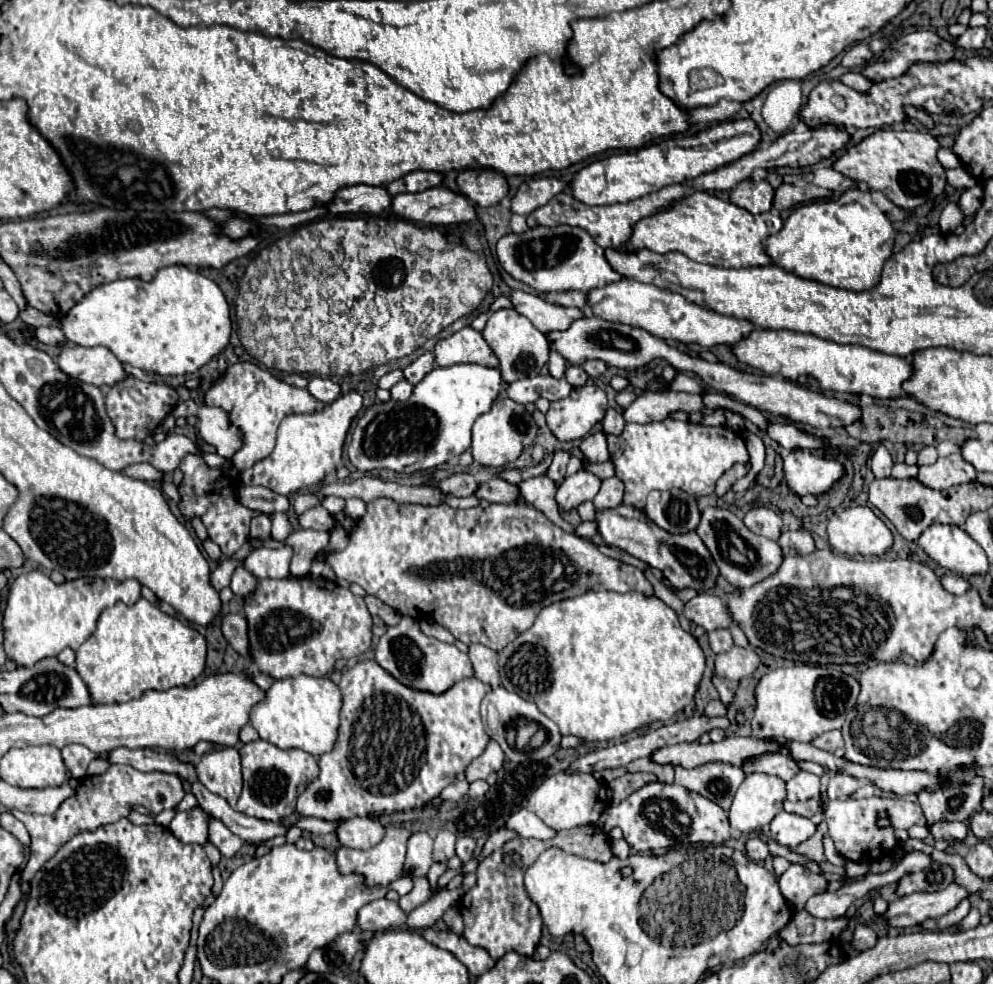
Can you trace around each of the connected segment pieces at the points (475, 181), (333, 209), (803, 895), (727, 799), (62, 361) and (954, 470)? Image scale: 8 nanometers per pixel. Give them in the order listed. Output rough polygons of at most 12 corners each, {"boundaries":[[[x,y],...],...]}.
{"boundaries":[[[465,169],[457,187],[479,207],[497,205],[509,191],[493,169]],[[343,187],[325,203],[329,215],[379,215],[385,187]],[[791,865],[779,879],[793,911],[827,891],[827,879],[803,865]],[[727,763],[675,767],[677,785],[729,811],[743,769]],[[63,347],[55,363],[97,387],[125,377],[107,347]],[[957,451],[921,465],[917,481],[931,489],[975,481]]]}

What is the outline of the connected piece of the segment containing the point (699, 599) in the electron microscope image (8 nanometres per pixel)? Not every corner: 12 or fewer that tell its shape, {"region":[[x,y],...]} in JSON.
{"region":[[713,593],[685,605],[685,617],[707,631],[727,629],[731,613]]}

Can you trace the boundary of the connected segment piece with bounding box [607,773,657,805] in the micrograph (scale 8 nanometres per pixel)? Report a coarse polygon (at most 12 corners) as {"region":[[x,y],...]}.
{"region":[[625,773],[607,787],[611,803],[625,801],[643,785],[657,781],[653,773]]}

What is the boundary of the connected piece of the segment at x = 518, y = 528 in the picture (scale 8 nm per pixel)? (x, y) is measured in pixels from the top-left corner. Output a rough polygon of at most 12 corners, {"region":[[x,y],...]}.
{"region":[[367,503],[327,557],[501,651],[543,607],[653,595],[527,503]]}

